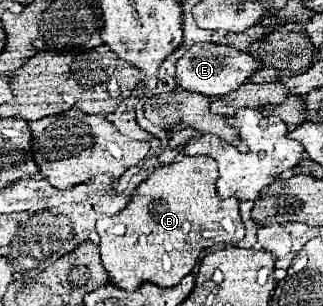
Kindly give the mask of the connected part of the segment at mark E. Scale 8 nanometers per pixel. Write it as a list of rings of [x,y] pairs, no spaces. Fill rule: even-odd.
[[[196,43],[192,49],[184,53],[184,57],[176,65],[176,81],[182,89],[202,93],[206,97],[224,97],[230,91],[240,89],[250,77],[262,69],[262,65],[246,51],[238,51],[228,45],[218,43]]]

